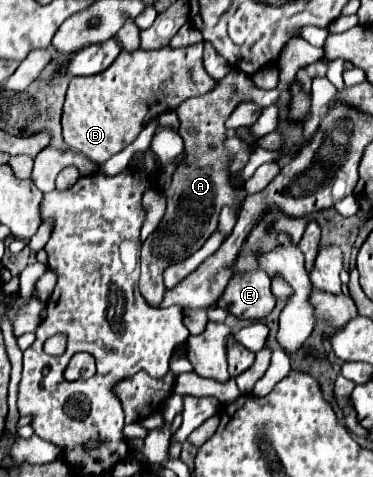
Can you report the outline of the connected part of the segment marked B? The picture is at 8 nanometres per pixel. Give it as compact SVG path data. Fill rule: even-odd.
M201 43L157 51L123 51L101 73L91 77L73 77L63 105L63 141L81 151L97 167L125 149L149 125L151 119L169 111L165 97L171 97L171 109L177 109L189 97L199 97L215 87L203 67Z

